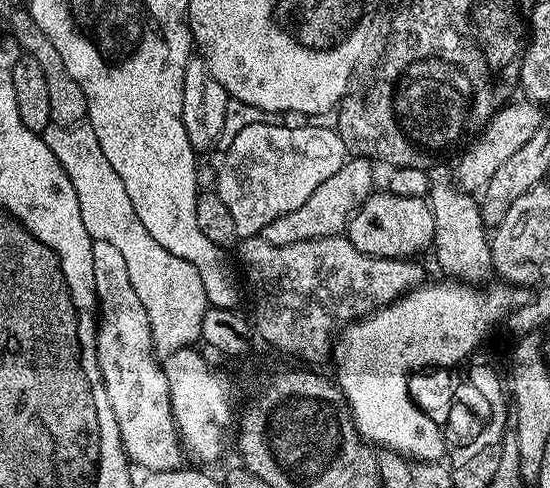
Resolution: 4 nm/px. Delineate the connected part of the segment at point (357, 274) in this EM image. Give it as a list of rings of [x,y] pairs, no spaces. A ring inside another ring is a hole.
[[[246,237],[237,244],[237,251],[258,302],[257,338],[259,335],[276,350],[298,359],[318,359],[328,354],[330,334],[355,318],[354,303],[381,309],[417,288],[422,279],[421,269],[414,264],[417,262],[365,255],[346,237],[300,241],[283,247],[268,245],[260,237]]]

